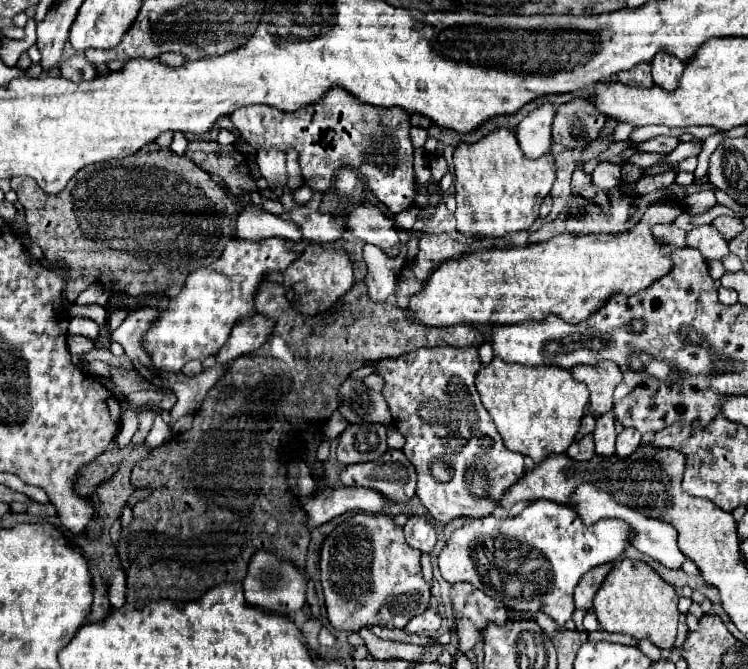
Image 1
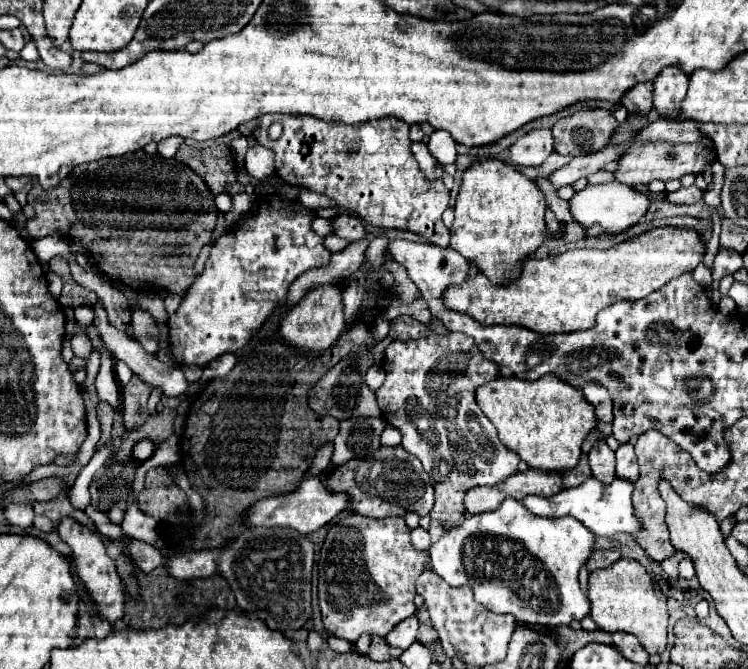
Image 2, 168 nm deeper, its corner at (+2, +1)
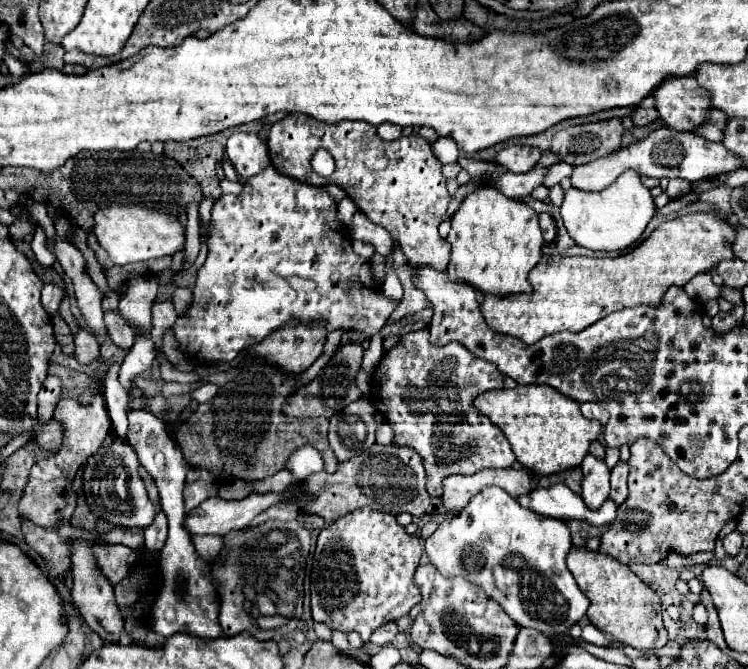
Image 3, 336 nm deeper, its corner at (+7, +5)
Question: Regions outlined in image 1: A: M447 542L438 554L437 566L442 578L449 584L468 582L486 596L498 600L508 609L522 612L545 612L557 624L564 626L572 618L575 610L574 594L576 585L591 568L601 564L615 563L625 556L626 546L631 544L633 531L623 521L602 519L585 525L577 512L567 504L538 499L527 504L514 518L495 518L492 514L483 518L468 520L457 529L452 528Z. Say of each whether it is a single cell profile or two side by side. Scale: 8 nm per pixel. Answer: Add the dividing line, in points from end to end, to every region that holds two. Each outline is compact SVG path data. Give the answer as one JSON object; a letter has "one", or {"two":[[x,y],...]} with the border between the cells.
{"A":"one"}

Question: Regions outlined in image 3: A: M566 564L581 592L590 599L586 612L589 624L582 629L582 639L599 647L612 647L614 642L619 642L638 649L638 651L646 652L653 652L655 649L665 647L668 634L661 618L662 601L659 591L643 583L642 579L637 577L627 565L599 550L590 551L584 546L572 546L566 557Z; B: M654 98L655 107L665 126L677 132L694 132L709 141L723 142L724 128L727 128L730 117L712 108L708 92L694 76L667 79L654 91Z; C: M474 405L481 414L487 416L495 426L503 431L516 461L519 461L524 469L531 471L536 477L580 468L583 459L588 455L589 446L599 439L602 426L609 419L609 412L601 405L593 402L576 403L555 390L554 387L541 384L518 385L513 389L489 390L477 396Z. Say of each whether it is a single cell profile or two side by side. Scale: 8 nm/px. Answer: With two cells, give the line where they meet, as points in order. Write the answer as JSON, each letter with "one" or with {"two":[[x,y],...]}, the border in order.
{"A":{"two":[[589,623],[607,633],[614,641]]},"B":{"two":[[711,107],[706,113],[703,122],[693,131]]},"C":{"two":[[580,404],[580,412],[586,418],[595,418],[602,425]]}}

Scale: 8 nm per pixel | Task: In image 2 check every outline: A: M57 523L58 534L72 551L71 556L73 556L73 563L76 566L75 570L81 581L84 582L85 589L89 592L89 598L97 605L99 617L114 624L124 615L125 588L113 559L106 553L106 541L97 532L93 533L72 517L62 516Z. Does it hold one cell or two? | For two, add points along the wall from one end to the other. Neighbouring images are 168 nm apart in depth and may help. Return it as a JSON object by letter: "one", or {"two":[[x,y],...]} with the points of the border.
{"A":"one"}

